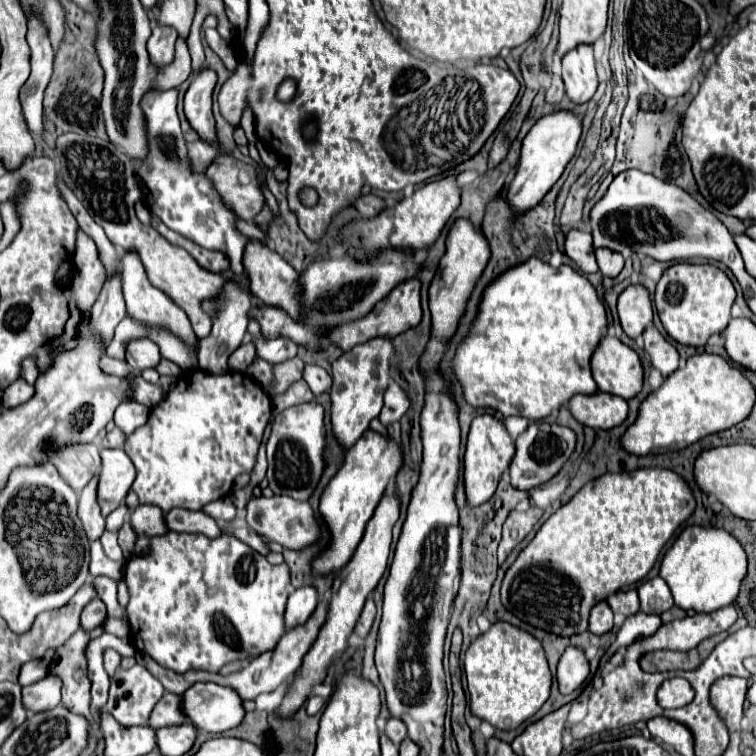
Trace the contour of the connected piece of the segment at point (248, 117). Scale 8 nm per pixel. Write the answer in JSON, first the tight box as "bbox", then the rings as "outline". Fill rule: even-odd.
{"bbox":[241,108,261,164],"outline":[[[245,108],[243,116],[241,116],[241,128],[245,130],[245,134],[247,134],[247,138],[249,138],[249,156],[251,156],[255,162],[261,164],[259,154],[257,154],[257,150],[255,150],[257,136],[255,136],[255,128],[253,128],[253,112],[251,112],[251,108]]]}

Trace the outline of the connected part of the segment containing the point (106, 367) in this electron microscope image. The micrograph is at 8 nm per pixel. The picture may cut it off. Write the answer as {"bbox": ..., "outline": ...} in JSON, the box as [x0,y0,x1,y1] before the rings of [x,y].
{"bbox":[101,356,131,376],"outline":[[[111,356],[101,358],[101,368],[103,368],[103,372],[115,374],[115,376],[129,376],[131,374],[127,360],[117,360],[117,358],[111,358]]]}

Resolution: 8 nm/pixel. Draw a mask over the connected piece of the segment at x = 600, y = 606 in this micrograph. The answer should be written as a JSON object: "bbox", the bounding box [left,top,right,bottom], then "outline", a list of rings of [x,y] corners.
{"bbox":[589,600,613,636],"outline":[[[605,600],[597,602],[591,608],[591,616],[589,616],[589,630],[597,636],[609,632],[613,628],[613,610],[609,608],[609,604]]]}

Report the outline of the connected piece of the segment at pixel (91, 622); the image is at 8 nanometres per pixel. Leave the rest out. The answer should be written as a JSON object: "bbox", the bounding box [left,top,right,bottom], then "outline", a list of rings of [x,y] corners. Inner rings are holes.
{"bbox":[81,598,107,632],"outline":[[[95,598],[81,612],[81,628],[85,628],[85,632],[91,632],[93,628],[97,628],[105,620],[105,616],[107,616],[105,604]]]}

